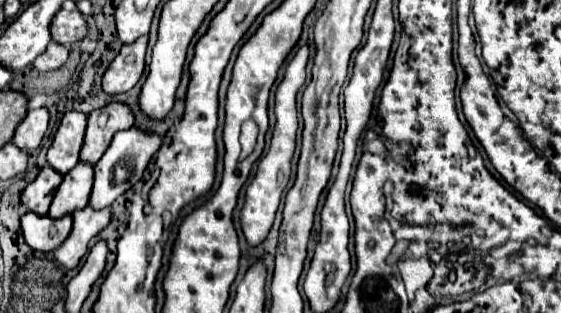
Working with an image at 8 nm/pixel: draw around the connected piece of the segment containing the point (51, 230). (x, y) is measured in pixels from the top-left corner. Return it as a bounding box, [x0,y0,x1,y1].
[20,213,72,251]

